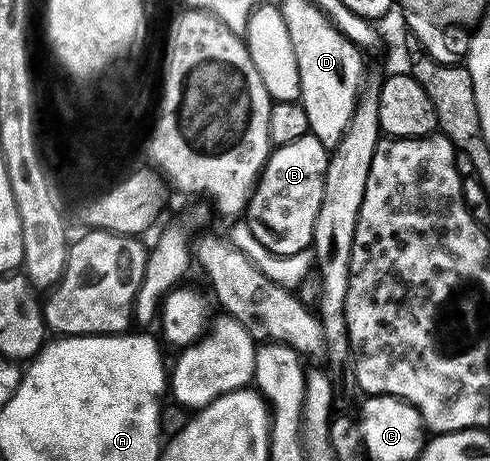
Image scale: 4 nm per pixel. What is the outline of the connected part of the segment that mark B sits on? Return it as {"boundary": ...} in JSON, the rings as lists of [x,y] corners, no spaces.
{"boundary":[[[311,132],[293,143],[271,148],[270,158],[250,193],[244,220],[261,245],[276,255],[296,255],[311,248],[316,227],[316,211],[324,197],[324,175],[331,150]]]}

